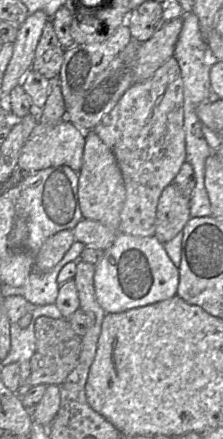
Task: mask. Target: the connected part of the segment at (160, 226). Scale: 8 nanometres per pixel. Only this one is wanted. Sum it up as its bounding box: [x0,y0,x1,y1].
[154,183,190,244]

